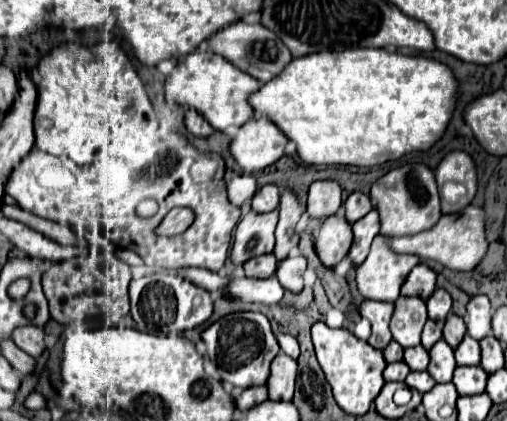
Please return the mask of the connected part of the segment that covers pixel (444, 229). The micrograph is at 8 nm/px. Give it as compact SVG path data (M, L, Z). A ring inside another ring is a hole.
M469 205L459 215L443 215L439 223L429 231L409 237L391 237L389 243L399 253L411 253L421 259L433 259L453 271L473 271L489 249L489 241L485 237L485 211L477 205Z

